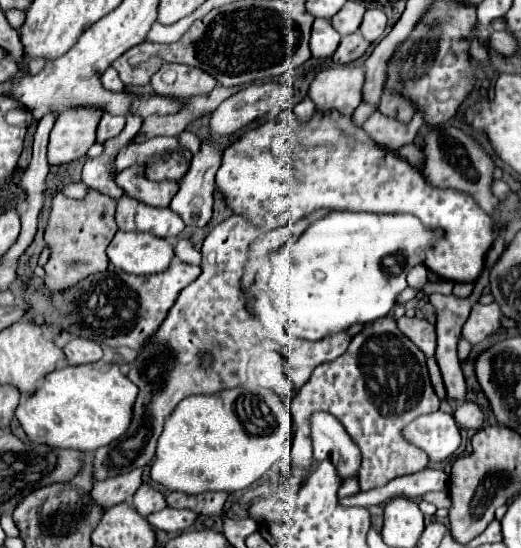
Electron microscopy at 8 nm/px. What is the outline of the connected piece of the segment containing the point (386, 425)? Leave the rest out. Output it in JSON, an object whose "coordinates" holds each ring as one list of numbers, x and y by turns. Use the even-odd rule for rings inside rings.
{"coordinates":[[382,317,380,321,364,325,364,329,352,337,344,355,318,365,292,399,290,409,296,421,296,437,290,465,296,465,296,469,312,469,314,455,308,417,316,411,324,411,344,425,346,433,362,451,362,491,382,487,402,475,418,473,428,467,428,457,420,449,408,445,402,437,402,429,416,417,438,411,438,407,440,399,430,383,424,353,398,331,392,317]]}

